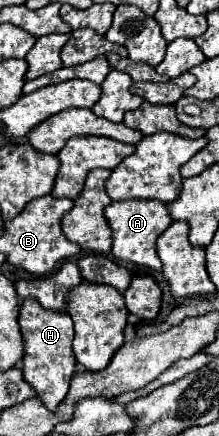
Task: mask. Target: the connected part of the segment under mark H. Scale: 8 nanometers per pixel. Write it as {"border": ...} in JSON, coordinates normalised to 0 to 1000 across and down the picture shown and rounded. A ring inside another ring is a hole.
{"border":[[[114,683],[87,706],[87,748],[105,766],[105,867],[224,940],[251,940],[315,894],[315,876],[342,853],[342,817],[324,803],[333,784],[333,734],[297,716],[242,716],[196,706],[160,683]]]}

